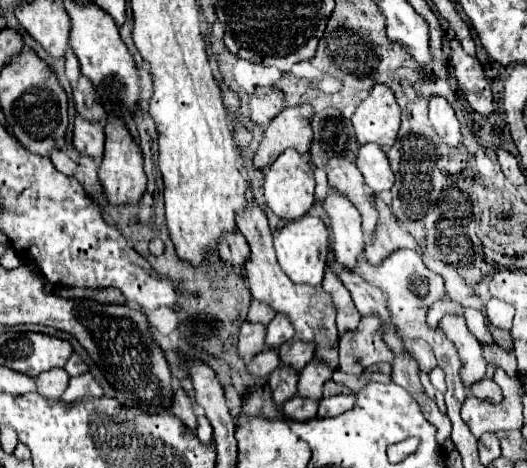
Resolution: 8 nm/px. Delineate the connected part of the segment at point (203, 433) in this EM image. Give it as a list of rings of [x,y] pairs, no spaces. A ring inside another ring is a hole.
[[[198,414],[198,430],[196,430],[196,434],[202,440],[202,444],[210,444],[212,442],[212,426],[206,420],[204,414]]]

